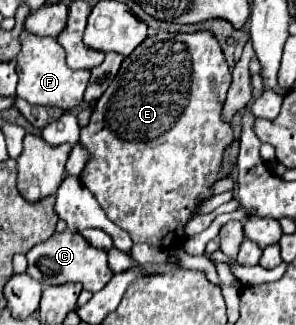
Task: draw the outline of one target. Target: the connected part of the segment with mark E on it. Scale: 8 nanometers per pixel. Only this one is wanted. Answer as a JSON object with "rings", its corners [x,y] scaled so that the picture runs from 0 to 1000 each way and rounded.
{"rings":[[[547,95],[527,114],[500,114],[419,182],[399,231],[324,311],[304,378],[270,409],[270,440],[304,465],[304,495],[270,557],[324,606],[358,668],[432,711],[446,742],[507,748],[541,766],[615,754],[628,742],[628,686],[716,606],[709,575],[764,545],[750,538],[750,502],[764,452],[791,422],[777,378],[750,372],[743,348],[770,268],[777,212],[716,102],[588,108]]]}

